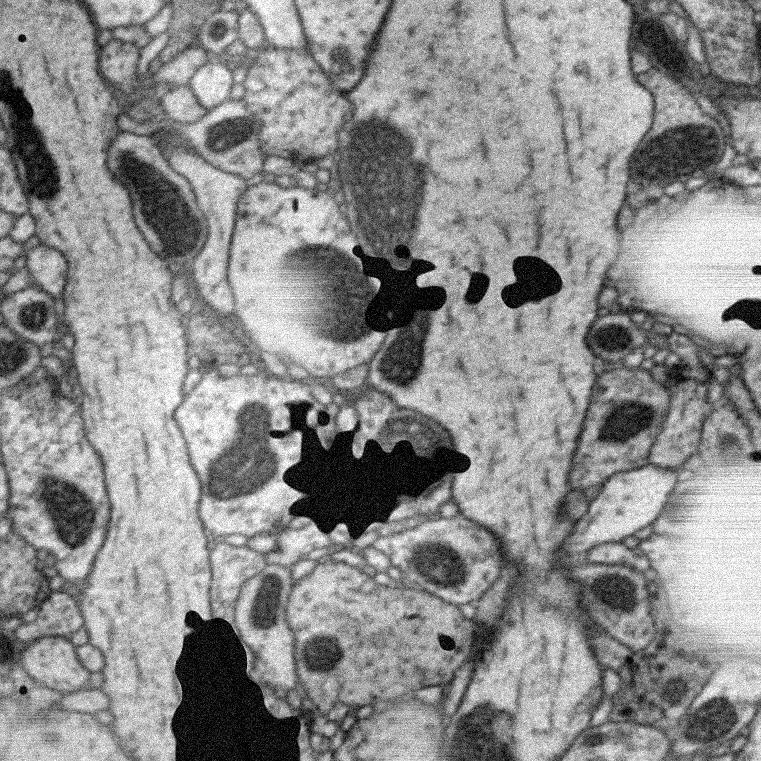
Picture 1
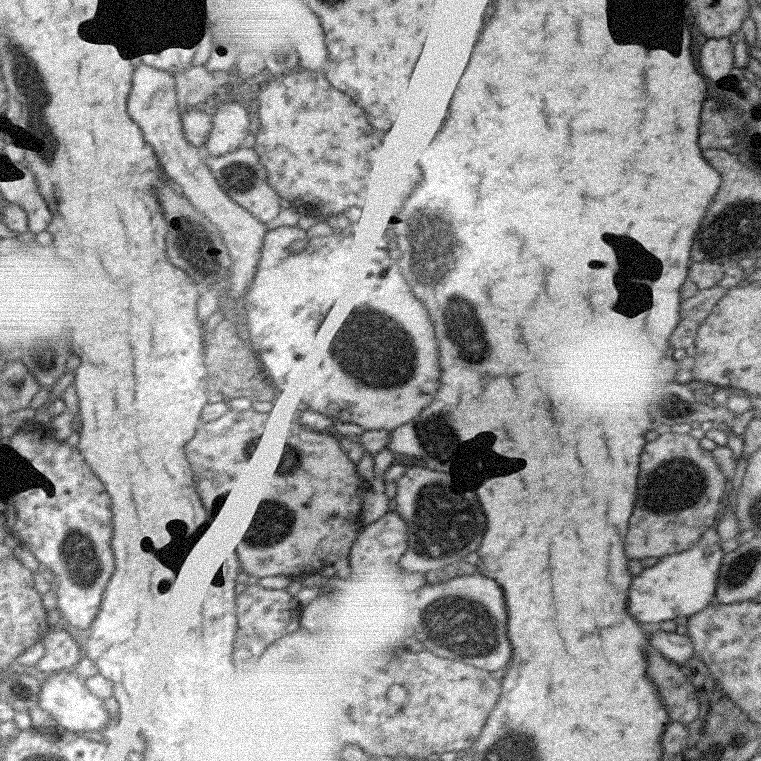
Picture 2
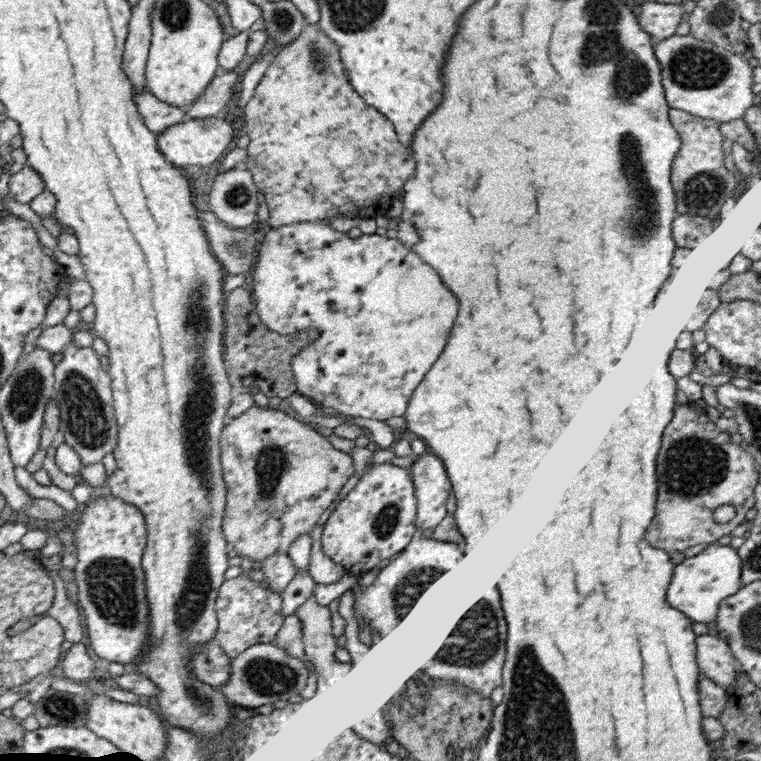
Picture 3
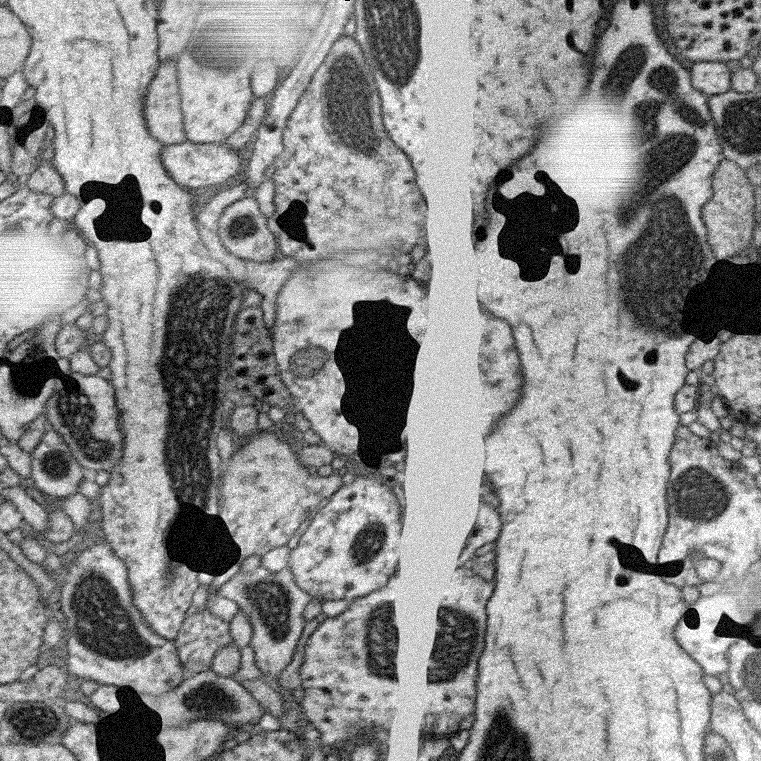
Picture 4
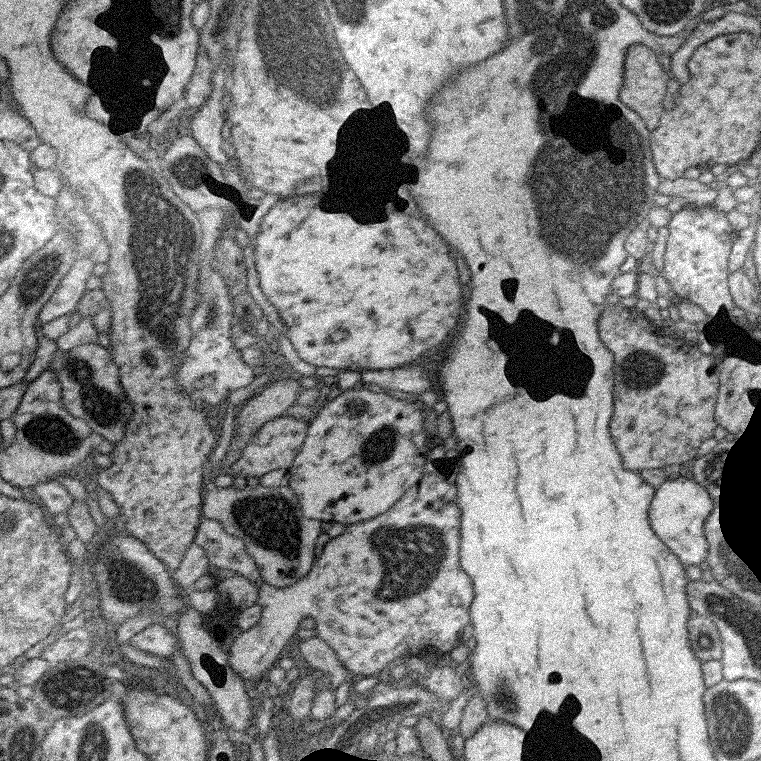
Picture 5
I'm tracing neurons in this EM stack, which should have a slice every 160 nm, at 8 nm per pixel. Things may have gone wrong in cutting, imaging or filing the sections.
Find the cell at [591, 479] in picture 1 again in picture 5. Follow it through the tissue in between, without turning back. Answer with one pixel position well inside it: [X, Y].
[665, 391]

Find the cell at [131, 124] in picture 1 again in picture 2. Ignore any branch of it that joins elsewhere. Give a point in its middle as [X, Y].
[243, 175]

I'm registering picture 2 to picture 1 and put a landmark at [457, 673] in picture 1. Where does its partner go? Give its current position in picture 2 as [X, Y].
[481, 735]

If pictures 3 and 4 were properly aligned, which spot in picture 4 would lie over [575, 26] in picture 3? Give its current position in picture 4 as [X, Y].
[639, 82]

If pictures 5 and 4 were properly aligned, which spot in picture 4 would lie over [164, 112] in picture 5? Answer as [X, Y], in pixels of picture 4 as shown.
[213, 170]

